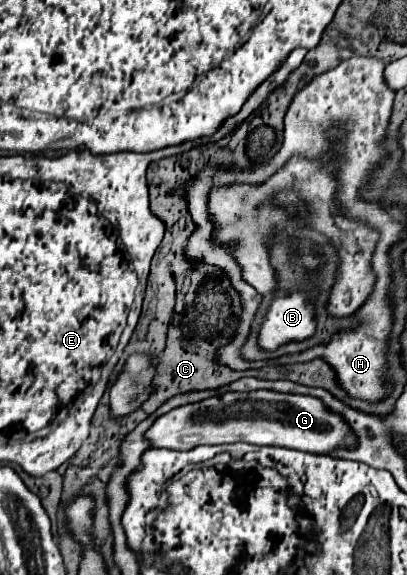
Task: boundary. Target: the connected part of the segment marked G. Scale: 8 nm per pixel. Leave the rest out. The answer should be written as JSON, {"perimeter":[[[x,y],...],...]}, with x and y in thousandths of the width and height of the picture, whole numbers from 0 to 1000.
{"perimeter":[[[617,680],[553,683],[494,701],[435,708],[376,736],[376,743],[361,750],[361,763],[376,770],[376,777],[435,784],[464,784],[489,774],[602,767],[622,774],[681,774],[749,788],[813,788],[833,770],[857,763],[857,739],[838,729],[838,722],[799,711],[799,704],[774,690]]]}

